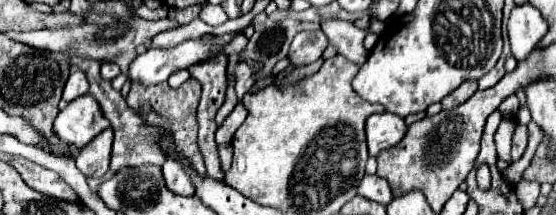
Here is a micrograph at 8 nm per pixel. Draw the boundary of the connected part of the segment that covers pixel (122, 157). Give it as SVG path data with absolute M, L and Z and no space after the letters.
M72 56L72 64L76 68L80 68L82 72L86 72L88 82L90 82L90 94L100 102L104 116L110 120L110 124L114 128L114 146L112 146L112 162L110 162L112 172L116 172L116 170L120 170L124 166L164 164L166 162L166 154L162 154L162 150L158 150L158 146L154 146L154 138L162 138L162 134L172 138L172 130L162 130L162 128L156 128L156 126L146 126L146 122L142 122L142 116L126 104L124 96L118 90L114 90L108 80L100 78L100 62L86 60L86 58L74 58Z

